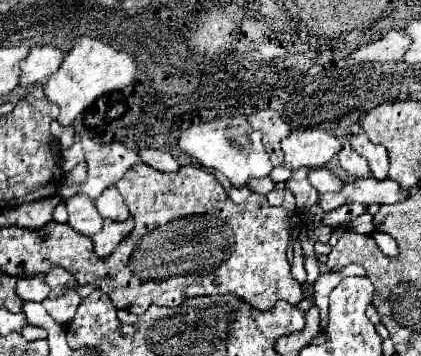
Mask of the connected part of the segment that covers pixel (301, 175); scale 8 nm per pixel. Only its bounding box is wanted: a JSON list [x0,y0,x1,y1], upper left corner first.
[286,170,318,204]

